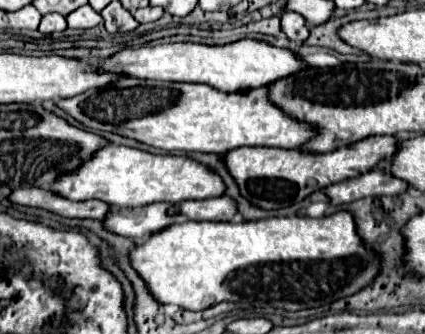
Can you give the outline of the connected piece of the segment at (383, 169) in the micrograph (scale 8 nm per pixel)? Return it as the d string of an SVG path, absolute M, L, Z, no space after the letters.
M383 162L367 174L327 186L325 194L333 204L349 204L365 196L395 196L407 190L409 186L401 178L393 178L393 174L387 170L387 164Z

